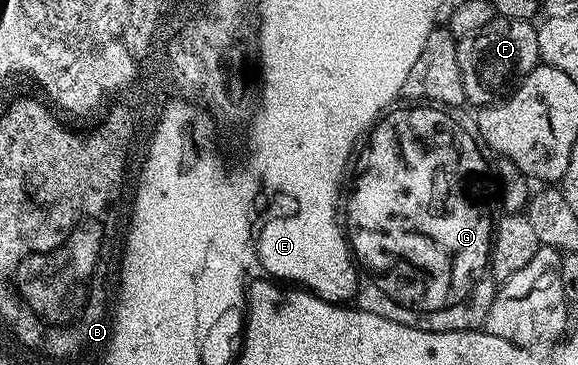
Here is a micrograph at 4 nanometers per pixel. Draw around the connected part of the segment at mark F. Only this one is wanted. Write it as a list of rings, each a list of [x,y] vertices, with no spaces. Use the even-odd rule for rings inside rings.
[[[496,16],[489,24],[485,24],[485,28],[481,28],[481,32],[473,32],[473,36],[465,36],[458,39],[459,47],[457,48],[457,65],[461,67],[461,84],[465,84],[465,96],[470,105],[475,105],[475,108],[490,108],[496,104],[502,103],[504,100],[516,93],[518,84],[522,78],[530,79],[534,75],[535,67],[540,65],[541,59],[539,57],[539,45],[537,44],[537,26],[534,21],[527,21],[525,19],[509,19],[500,18]]]

